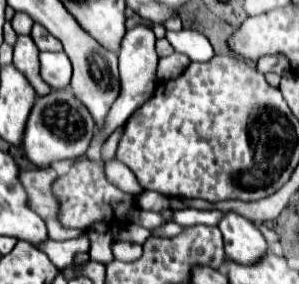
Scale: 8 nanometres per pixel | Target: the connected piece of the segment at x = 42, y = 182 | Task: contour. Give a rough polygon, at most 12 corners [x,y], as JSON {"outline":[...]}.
{"outline":[[53,167],[21,171],[31,209],[47,223],[49,239],[77,239],[59,221]]}

